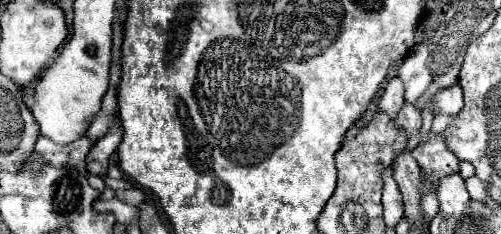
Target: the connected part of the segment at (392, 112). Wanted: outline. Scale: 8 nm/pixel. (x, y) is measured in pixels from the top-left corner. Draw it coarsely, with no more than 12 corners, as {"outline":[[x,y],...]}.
{"outline":[[401,78],[387,82],[379,110],[397,116],[405,102]]}

